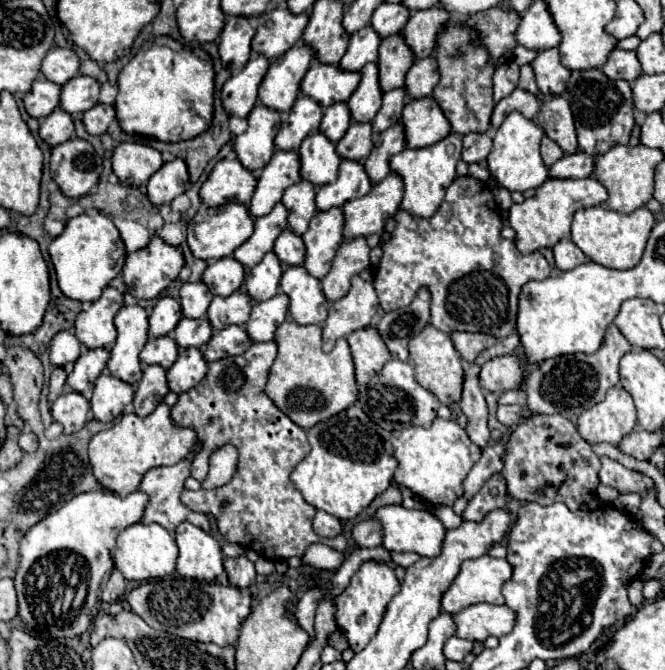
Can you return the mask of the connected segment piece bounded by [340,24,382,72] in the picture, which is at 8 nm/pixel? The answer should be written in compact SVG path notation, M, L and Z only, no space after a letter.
M368 24L362 30L354 32L350 36L350 44L348 50L344 54L344 58L340 60L340 68L342 70L350 70L350 72L358 72L364 68L364 64L374 62L376 60L376 48L380 48L380 36L378 32Z

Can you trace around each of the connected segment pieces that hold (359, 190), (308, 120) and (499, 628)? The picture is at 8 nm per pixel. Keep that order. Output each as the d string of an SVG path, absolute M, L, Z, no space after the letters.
M342 160L338 180L334 184L324 184L316 192L318 210L328 210L342 206L348 200L360 198L372 190L372 180L360 160Z
M298 96L296 104L290 110L288 122L286 122L286 116L282 120L282 128L274 140L276 148L280 148L280 150L298 148L306 136L310 136L312 132L318 130L320 120L322 120L320 104L312 104L312 100L308 100L308 96Z
M472 604L452 616L456 636L468 640L486 640L488 636L504 636L512 630L516 614L508 606Z

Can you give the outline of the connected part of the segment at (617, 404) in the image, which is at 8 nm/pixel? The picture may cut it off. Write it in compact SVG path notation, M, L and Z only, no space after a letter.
M614 386L600 404L580 414L576 426L588 444L608 442L616 446L636 426L634 400L622 386Z

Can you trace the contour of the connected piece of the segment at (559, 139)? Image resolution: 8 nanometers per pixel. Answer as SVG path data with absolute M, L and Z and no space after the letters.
M562 96L548 98L542 104L536 122L546 130L546 136L552 138L564 152L572 154L578 150L572 110Z

